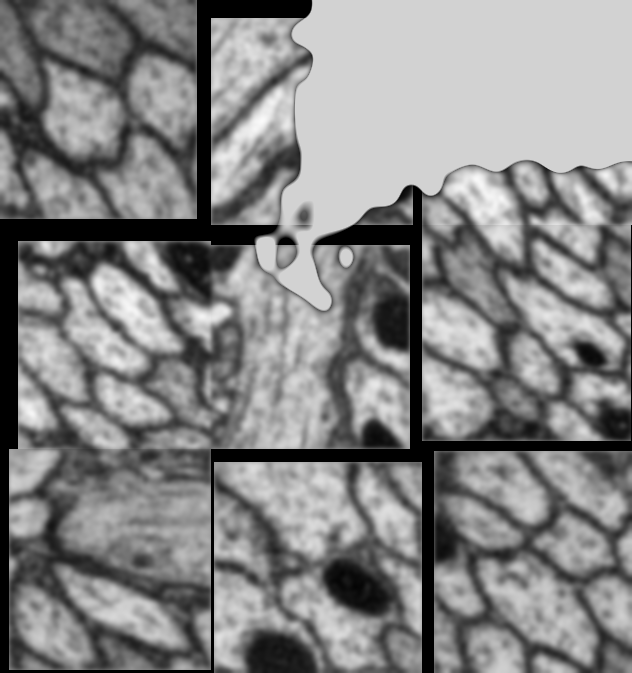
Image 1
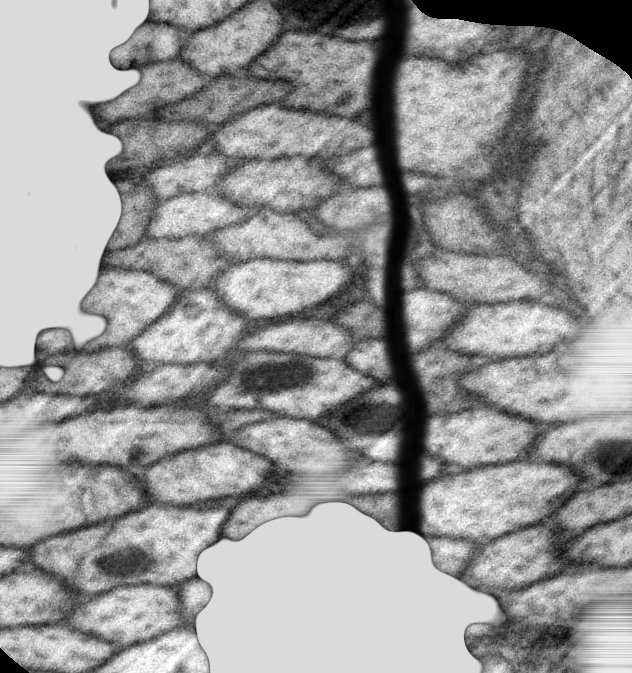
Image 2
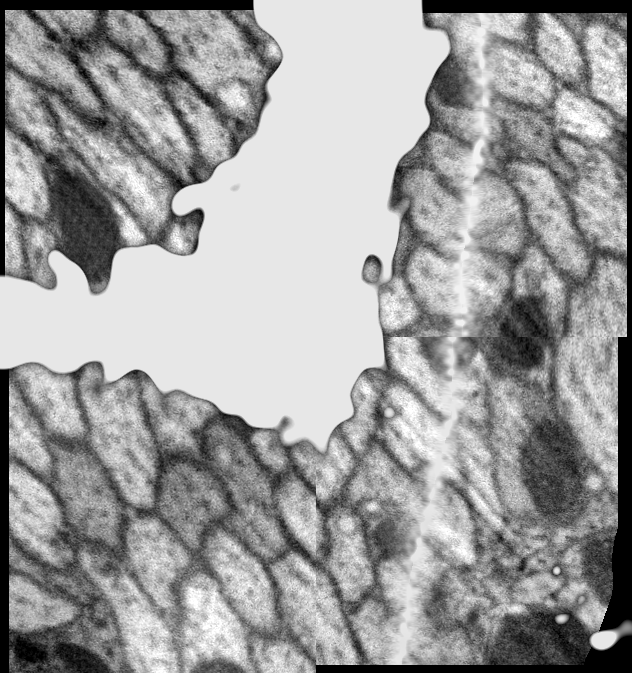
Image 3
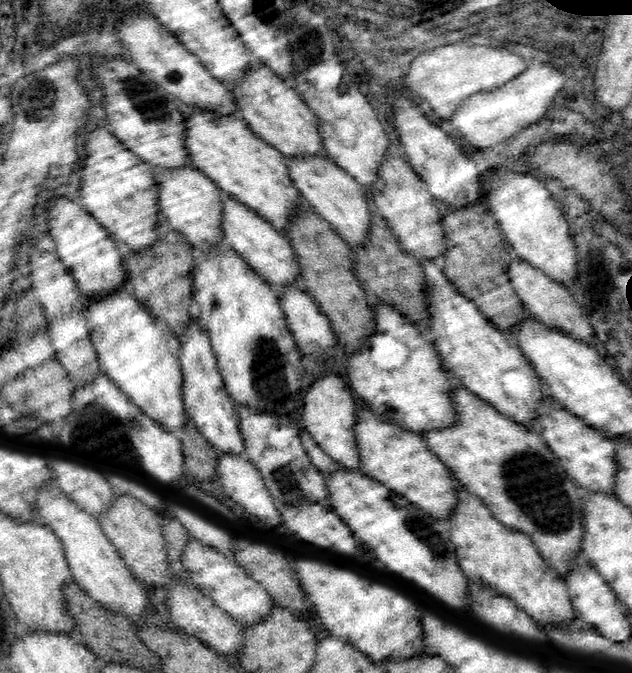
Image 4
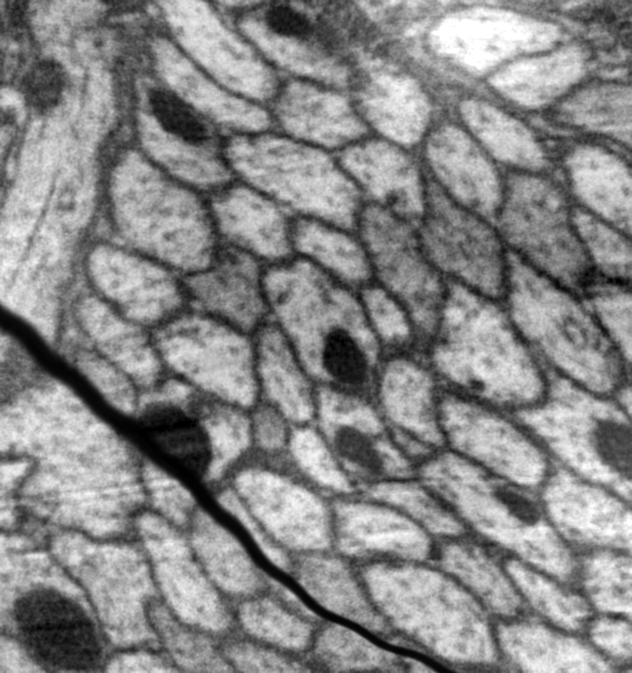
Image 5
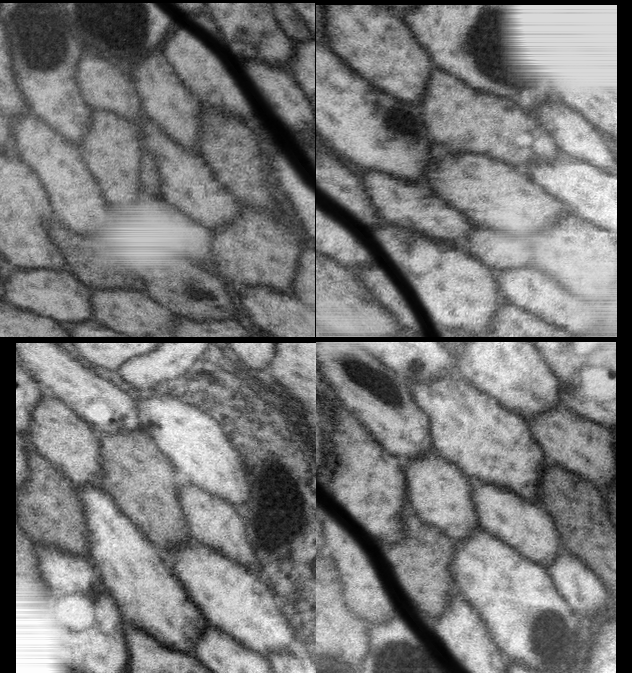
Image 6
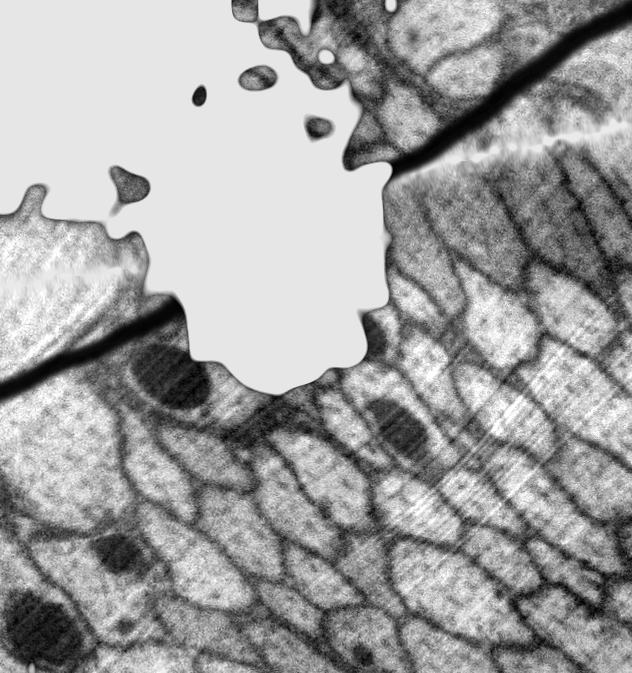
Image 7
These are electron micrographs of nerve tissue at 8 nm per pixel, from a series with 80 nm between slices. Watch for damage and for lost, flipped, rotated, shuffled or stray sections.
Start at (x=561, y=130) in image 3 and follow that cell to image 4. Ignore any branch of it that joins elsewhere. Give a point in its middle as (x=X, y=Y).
(x=49, y=659)

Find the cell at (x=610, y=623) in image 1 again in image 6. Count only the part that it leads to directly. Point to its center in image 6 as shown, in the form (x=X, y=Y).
(x=591, y=451)

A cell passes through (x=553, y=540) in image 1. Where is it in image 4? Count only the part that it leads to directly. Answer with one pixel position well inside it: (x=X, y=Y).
(x=276, y=114)

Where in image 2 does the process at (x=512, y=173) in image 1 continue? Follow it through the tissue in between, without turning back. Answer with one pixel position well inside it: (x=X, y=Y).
(x=72, y=374)

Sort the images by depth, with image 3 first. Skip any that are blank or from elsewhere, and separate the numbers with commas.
3, 6, 4, 5, 2, 7, 1

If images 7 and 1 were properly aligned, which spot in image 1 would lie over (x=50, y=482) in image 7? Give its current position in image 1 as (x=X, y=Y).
(x=284, y=509)

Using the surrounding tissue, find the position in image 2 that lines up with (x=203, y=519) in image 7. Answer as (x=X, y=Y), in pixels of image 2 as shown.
(x=294, y=172)

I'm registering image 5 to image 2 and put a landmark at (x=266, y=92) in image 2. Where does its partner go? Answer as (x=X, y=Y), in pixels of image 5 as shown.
(x=175, y=634)

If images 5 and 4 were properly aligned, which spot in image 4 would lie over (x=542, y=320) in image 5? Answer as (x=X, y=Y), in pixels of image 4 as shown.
(x=483, y=368)

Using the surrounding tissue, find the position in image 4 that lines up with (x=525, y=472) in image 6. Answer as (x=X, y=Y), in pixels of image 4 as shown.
(x=267, y=190)

